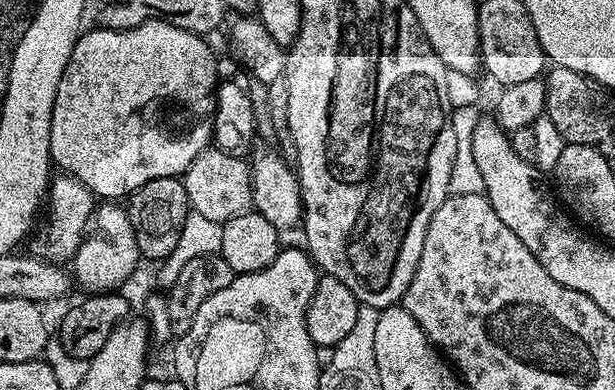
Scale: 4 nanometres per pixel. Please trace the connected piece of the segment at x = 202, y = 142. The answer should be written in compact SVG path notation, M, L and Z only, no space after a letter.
M154 19L145 25L137 25L133 29L124 31L94 30L88 35L87 32L80 34L73 53L69 57L69 65L65 65L65 73L61 73L61 81L57 85L57 93L51 110L51 162L60 172L72 175L74 179L81 181L90 189L92 195L100 200L119 201L157 177L182 176L193 165L195 158L212 146L217 110L215 59L207 48L208 40L204 36L194 35L160 19Z

